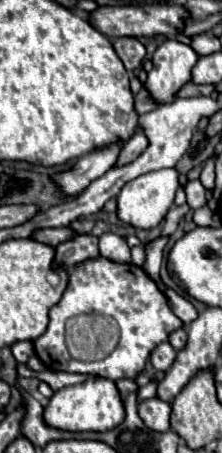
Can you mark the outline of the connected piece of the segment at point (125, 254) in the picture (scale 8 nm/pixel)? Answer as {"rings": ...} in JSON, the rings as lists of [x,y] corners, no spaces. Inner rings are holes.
{"rings":[[[104,233],[100,237],[100,255],[114,261],[114,263],[128,263],[130,261],[130,247],[120,235]]]}

